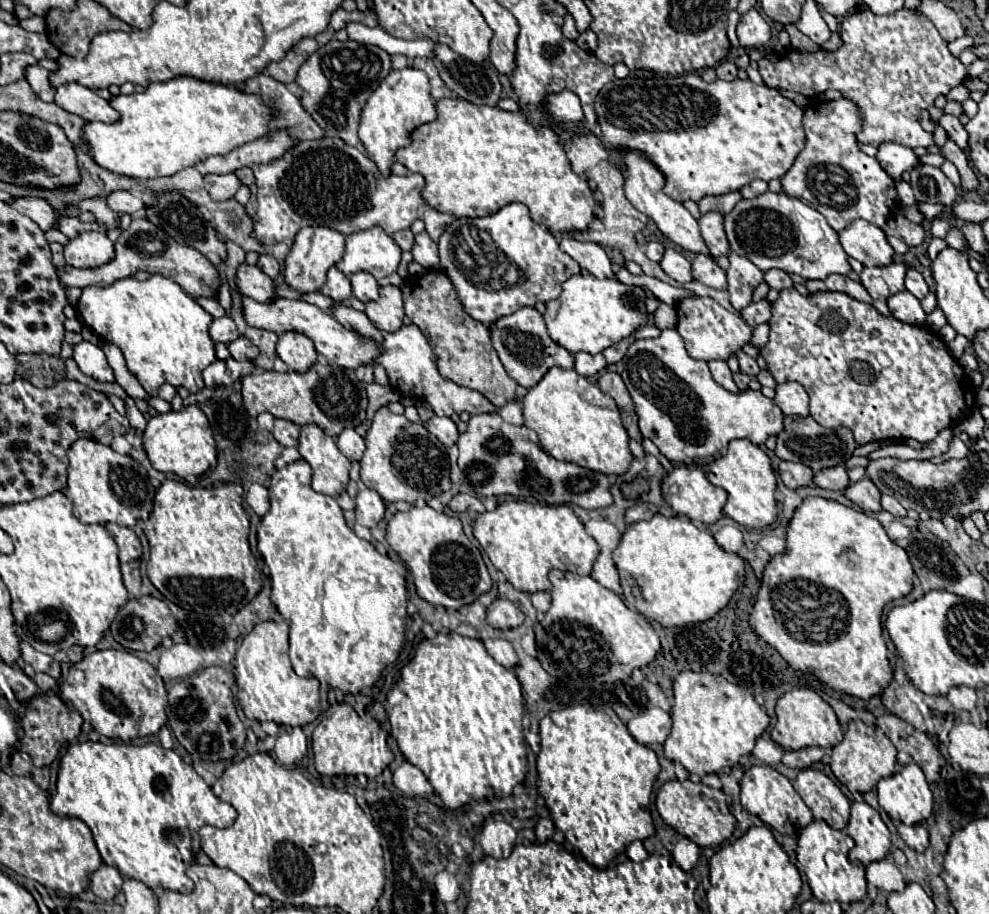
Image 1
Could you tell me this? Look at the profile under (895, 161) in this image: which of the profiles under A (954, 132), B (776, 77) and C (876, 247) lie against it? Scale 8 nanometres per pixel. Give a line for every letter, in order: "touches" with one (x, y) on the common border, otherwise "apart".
A: apart
B: touches (895, 143)
C: apart

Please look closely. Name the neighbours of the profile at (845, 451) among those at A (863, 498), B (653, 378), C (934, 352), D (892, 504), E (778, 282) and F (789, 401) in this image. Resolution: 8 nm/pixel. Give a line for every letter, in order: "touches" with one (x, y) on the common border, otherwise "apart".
A: apart
B: touches (783, 426)
C: touches (835, 428)
D: apart
E: apart
F: touches (796, 415)

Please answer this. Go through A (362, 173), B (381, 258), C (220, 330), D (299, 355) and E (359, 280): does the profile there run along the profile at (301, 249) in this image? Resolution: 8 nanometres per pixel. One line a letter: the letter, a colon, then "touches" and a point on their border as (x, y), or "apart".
A: touches (322, 226)
B: touches (344, 251)
C: apart
D: apart
E: apart

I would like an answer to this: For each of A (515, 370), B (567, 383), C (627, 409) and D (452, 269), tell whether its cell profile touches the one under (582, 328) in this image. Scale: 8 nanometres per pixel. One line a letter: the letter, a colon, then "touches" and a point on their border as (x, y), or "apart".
A: touches (554, 340)
B: apart
C: apart
D: touches (561, 287)

